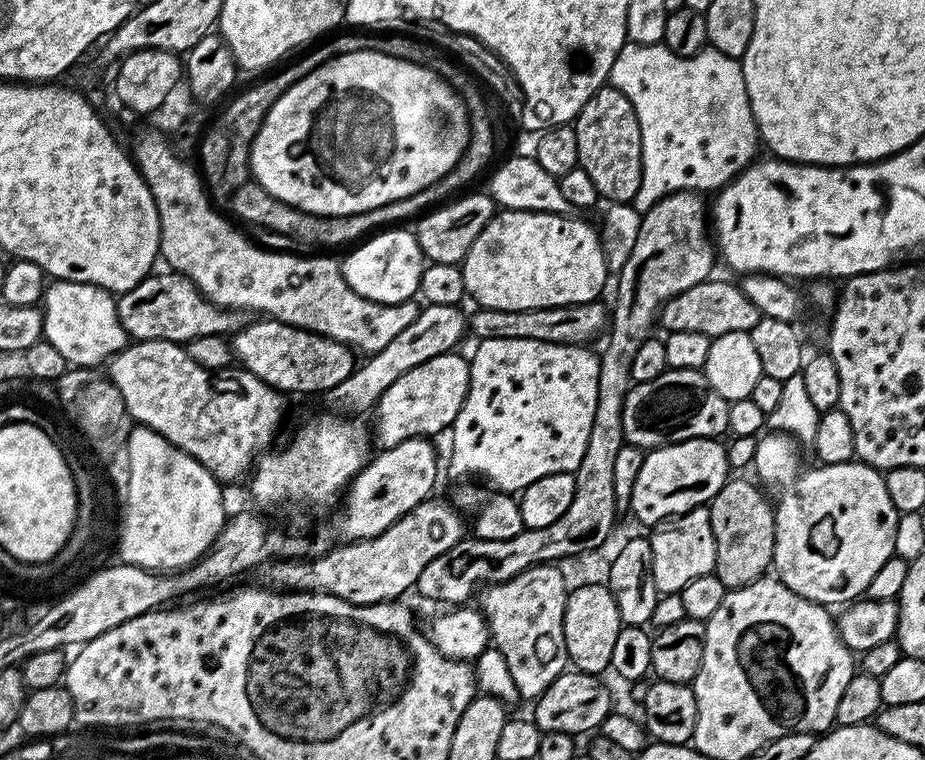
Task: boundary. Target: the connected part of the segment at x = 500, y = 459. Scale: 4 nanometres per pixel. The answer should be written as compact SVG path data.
M490 338L489 340L479 341L475 345L476 353L471 353L470 356L470 386L466 398L462 402L462 410L458 410L458 418L454 418L450 429L450 437L452 436L452 457L448 460L448 472L452 476L464 476L460 478L476 478L472 476L481 476L484 480L489 480L493 484L493 489L509 494L519 494L523 492L526 486L530 486L530 482L538 482L538 478L546 478L546 474L558 474L559 472L575 473L578 466L582 462L582 454L586 454L586 442L590 442L590 425L594 422L594 410L598 406L598 374L600 373L600 358L594 351L591 352L591 347L581 346L578 344L551 344L550 342L534 342L526 338Z

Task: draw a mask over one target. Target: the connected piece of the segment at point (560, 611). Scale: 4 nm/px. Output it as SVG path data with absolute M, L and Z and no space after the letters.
M555 563L539 564L533 568L522 570L514 578L501 584L489 584L480 589L478 593L478 611L488 623L488 634L491 643L501 652L505 659L510 676L517 686L517 694L528 702L537 700L543 692L569 667L568 651L566 650L566 634L564 633L564 619L566 618L566 602L570 584L564 581Z

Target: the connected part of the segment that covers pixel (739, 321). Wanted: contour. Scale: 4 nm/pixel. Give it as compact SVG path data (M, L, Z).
M716 279L698 282L698 286L690 286L690 290L666 301L658 313L659 327L664 327L665 333L694 330L694 334L706 334L710 337L739 332L752 333L761 317L758 306L754 306L754 302L750 302L750 298L742 294L739 283L731 284L728 280Z

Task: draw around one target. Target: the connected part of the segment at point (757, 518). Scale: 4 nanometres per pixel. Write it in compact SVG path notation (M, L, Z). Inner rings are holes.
M730 478L707 504L710 530L714 530L716 551L715 576L730 590L750 586L773 567L776 541L776 509L773 501L763 496L761 485Z

